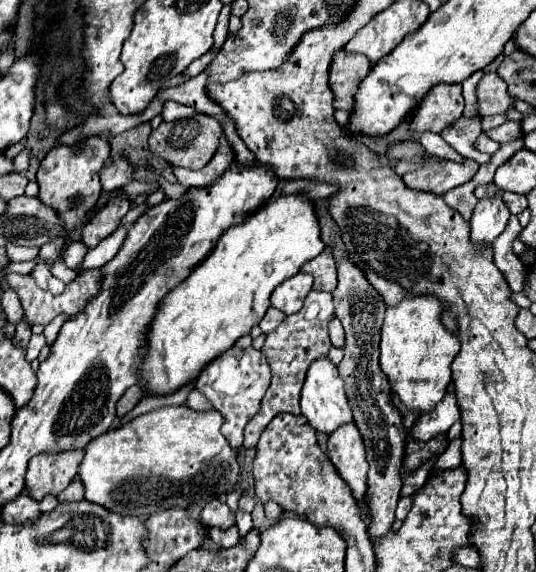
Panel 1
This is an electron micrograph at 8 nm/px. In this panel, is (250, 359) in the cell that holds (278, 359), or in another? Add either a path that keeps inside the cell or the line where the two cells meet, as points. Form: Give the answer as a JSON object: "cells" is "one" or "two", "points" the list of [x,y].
{"cells":"two","points":[[244,439],[244,428],[259,411],[260,402],[263,400],[264,394],[267,392],[271,382],[271,370],[262,350]]}

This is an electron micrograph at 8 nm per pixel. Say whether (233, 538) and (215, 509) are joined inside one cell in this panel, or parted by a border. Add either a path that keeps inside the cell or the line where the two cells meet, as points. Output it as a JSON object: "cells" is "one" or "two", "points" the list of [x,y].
{"cells":"two","points":[[207,529],[211,527],[216,527],[225,530],[229,529],[229,527],[232,527],[234,524],[236,524]]}

